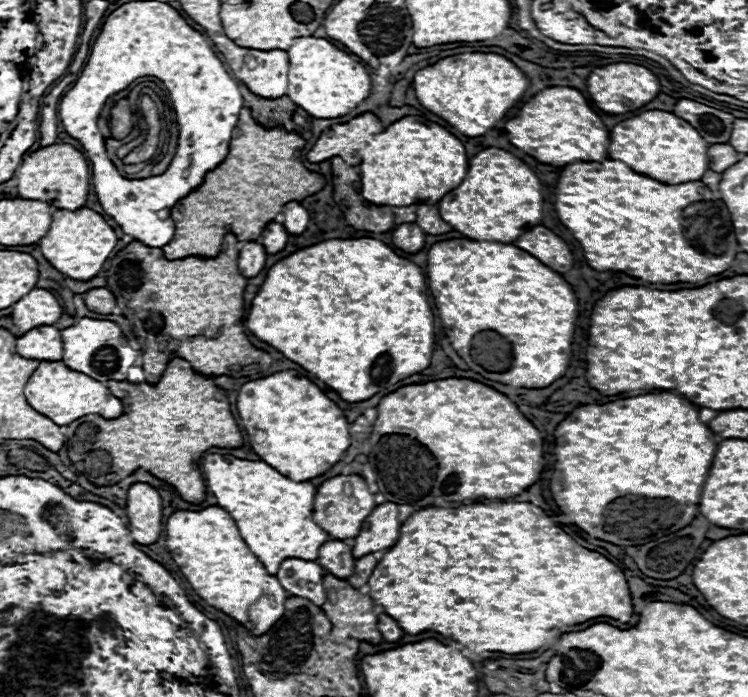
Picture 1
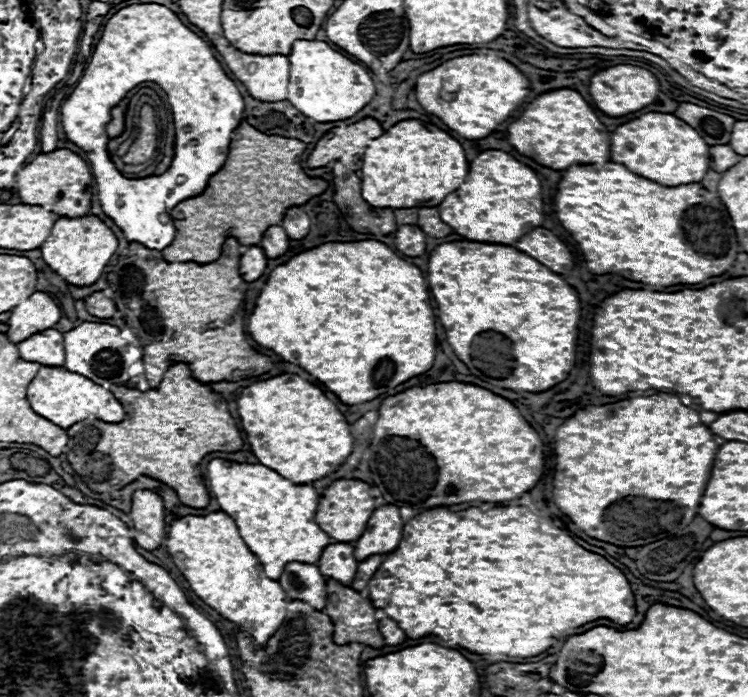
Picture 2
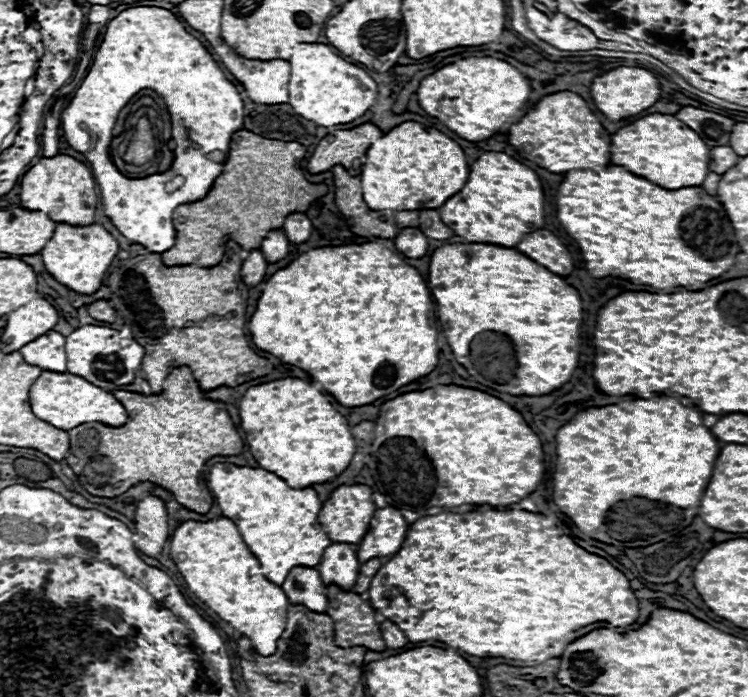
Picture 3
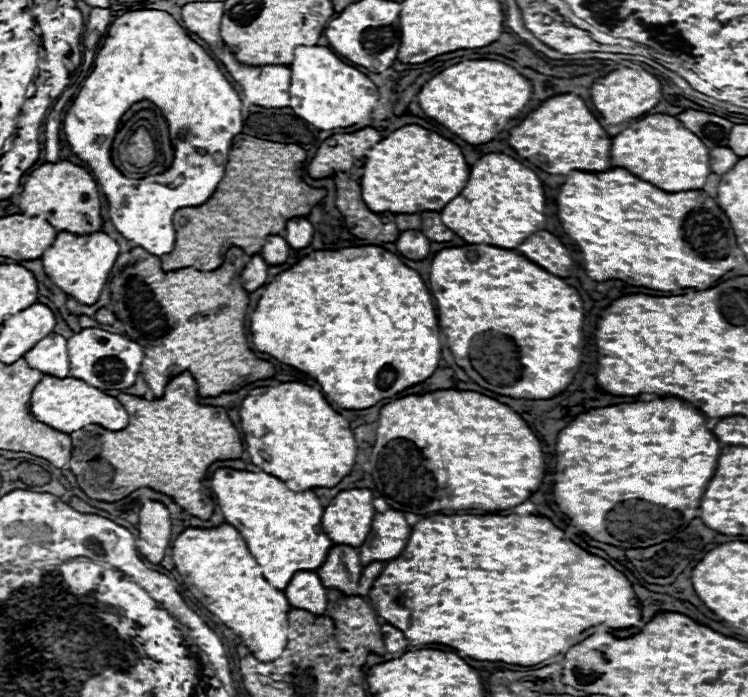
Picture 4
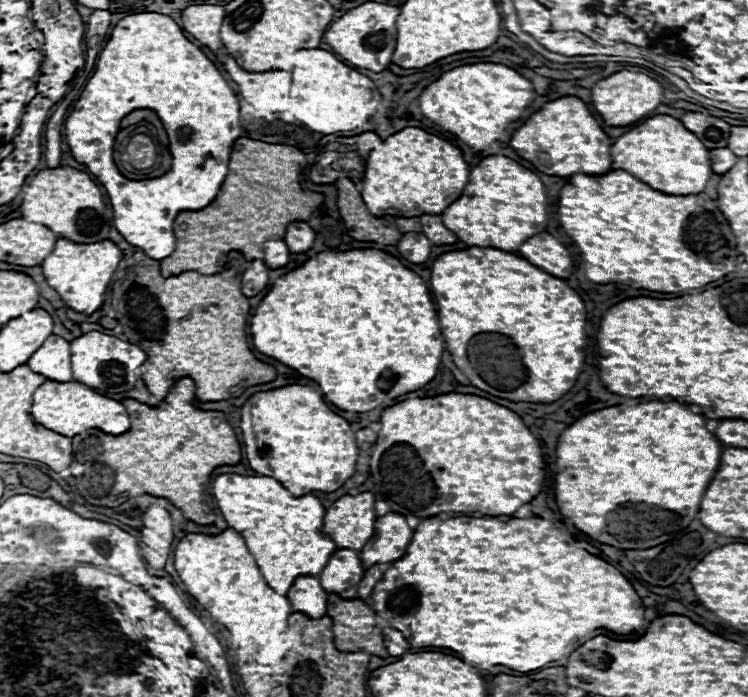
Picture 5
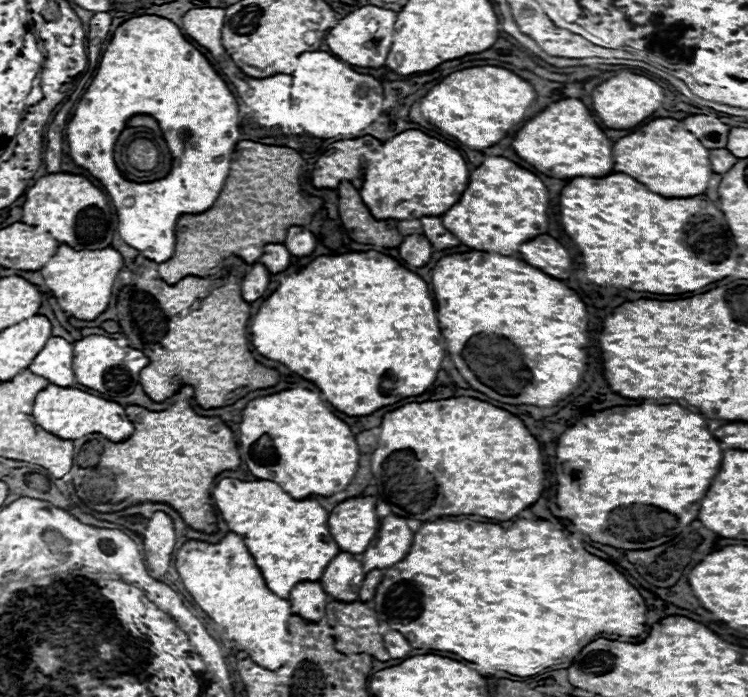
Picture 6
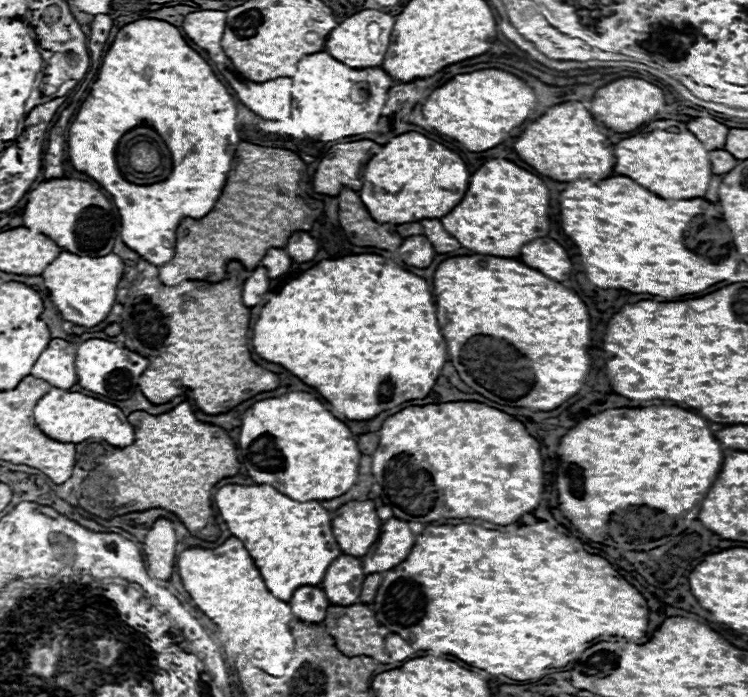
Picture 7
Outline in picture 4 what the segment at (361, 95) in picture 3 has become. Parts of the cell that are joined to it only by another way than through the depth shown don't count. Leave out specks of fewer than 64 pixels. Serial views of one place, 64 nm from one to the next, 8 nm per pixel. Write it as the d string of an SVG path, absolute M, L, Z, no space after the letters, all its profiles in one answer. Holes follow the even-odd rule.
M324 46L296 48L290 70L290 104L286 107L292 108L298 118L306 120L318 130L350 128L362 122L378 104L380 96L376 84L360 70L344 64Z

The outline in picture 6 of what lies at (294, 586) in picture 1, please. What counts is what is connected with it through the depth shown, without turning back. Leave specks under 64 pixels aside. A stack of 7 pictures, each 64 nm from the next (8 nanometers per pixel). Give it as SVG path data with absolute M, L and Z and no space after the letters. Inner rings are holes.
M320 582L296 584L296 588L292 588L288 600L290 600L292 612L302 616L304 620L322 620L326 614L328 594L322 590Z

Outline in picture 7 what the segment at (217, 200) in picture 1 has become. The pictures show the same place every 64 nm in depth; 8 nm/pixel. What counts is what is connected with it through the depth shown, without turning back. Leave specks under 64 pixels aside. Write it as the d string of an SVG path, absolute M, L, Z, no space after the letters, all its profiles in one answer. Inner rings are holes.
M240 142L236 148L232 170L228 172L228 182L214 210L200 220L186 218L176 230L176 254L174 258L160 266L160 280L166 286L176 286L184 280L208 280L216 282L216 268L224 268L230 260L242 262L246 270L256 270L270 248L284 248L292 232L310 232L312 224L322 214L322 202L312 200L300 188L300 172L305 171L306 163L294 152L284 148L264 148L248 142Z

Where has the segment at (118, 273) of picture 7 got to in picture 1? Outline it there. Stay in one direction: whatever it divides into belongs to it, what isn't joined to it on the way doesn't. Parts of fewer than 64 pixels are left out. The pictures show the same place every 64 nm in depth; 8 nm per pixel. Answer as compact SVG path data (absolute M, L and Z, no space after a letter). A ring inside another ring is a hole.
M82 208L80 212L52 212L52 228L48 230L48 236L44 236L44 240L40 240L40 250L44 254L44 258L66 278L72 280L92 280L94 276L98 276L98 272L102 270L106 258L110 256L110 252L114 250L118 238L114 234L114 230L106 224L106 220L90 210L90 208Z

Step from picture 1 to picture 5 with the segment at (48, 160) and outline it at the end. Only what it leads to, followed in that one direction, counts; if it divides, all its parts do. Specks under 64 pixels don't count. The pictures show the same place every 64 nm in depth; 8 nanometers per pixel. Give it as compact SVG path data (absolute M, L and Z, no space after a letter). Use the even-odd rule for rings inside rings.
M44 168L38 172L28 184L28 190L24 190L22 216L50 228L58 238L68 238L76 244L108 240L108 232L114 226L112 210L108 210L100 188L88 174L74 168Z

